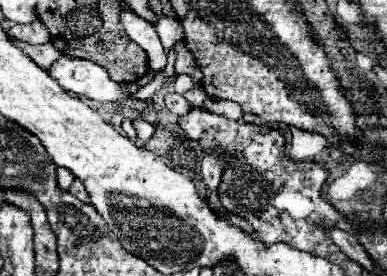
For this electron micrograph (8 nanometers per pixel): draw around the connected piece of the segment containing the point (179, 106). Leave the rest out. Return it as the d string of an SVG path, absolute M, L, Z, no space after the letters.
M168 93L168 95L164 97L164 103L166 103L166 107L168 107L172 113L176 113L178 117L184 117L184 113L188 113L188 109L192 109L190 103L186 101L186 97L184 97L184 95L178 95L178 93Z

